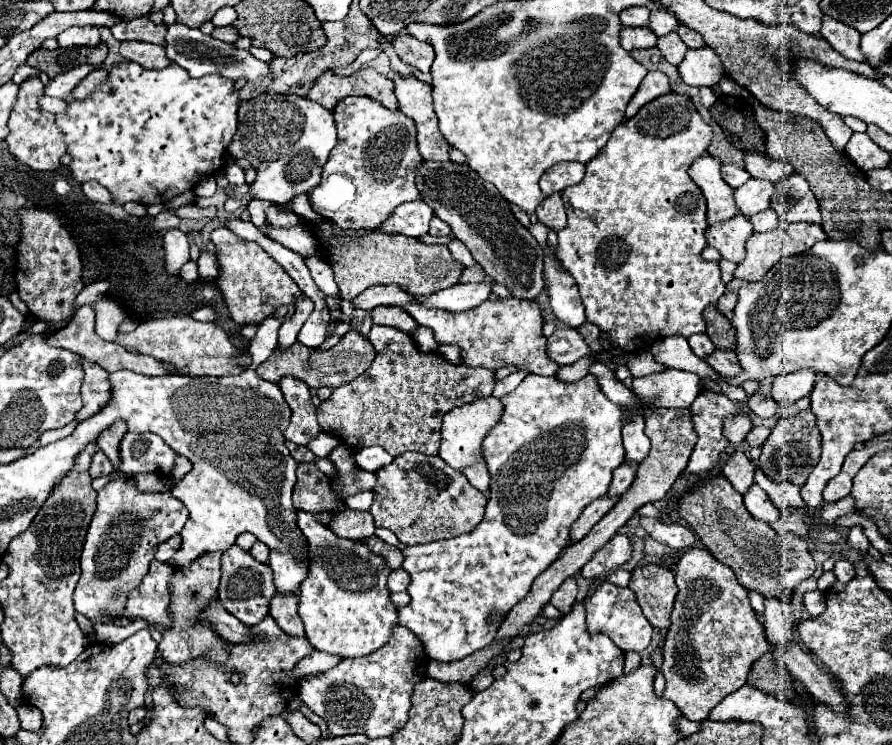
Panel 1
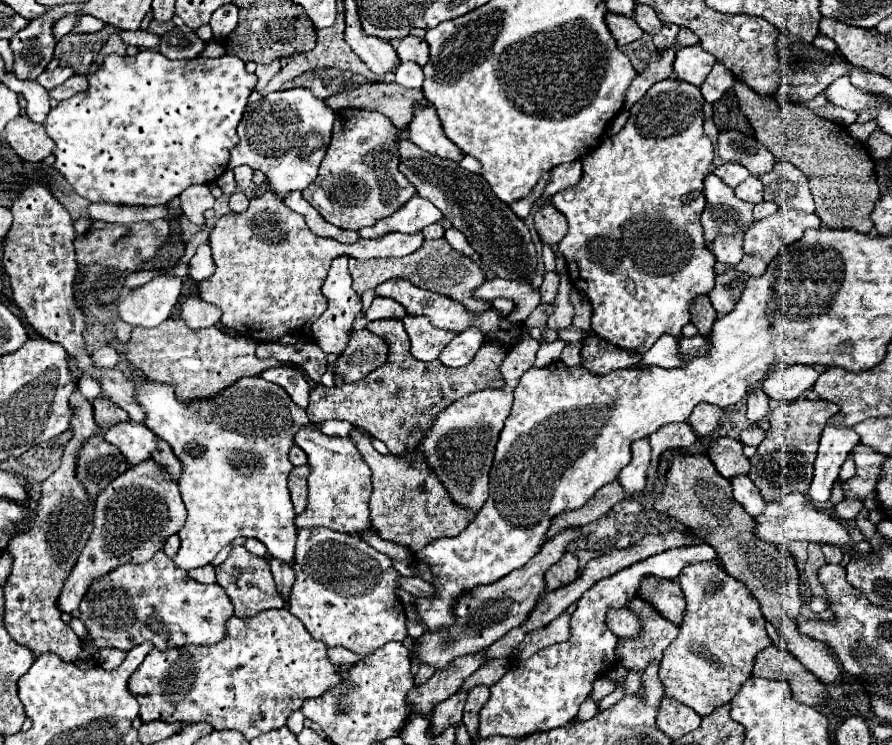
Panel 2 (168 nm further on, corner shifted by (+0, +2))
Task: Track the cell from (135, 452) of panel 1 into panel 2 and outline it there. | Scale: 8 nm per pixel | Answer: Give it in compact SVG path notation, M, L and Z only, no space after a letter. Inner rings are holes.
M118 422L112 424L106 432L100 430L100 436L106 438L110 444L118 446L130 466L136 466L140 464L140 460L152 456L152 448L156 448L156 436L144 424Z

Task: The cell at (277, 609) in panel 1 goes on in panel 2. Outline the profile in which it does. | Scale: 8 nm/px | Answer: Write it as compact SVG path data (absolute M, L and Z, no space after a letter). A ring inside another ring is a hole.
M270 556L270 560L268 560L268 564L270 564L270 570L272 570L274 582L276 582L282 598L286 600L286 598L288 598L288 592L290 592L290 588L292 588L292 584L294 584L294 570L292 570L290 564L286 564L286 562L282 562L282 560L276 560L276 558L272 558L272 556Z

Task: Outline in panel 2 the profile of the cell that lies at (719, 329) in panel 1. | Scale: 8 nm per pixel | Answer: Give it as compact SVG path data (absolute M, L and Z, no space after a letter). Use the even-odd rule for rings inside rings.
M696 296L690 304L690 322L698 328L698 332L702 336L708 336L714 320L716 320L716 312L714 312L708 296Z

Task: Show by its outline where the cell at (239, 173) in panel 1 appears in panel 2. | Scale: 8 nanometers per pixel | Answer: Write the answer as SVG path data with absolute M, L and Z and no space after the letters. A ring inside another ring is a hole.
M236 166L236 168L234 168L234 174L236 174L236 184L238 184L238 188L246 190L246 188L252 186L252 174L254 174L254 170L252 170L250 166Z

